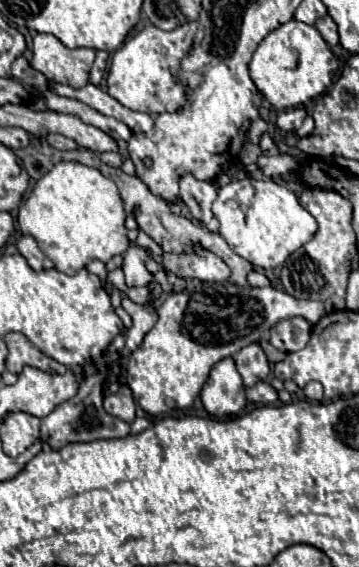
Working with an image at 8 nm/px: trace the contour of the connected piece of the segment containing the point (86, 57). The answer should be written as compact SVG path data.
M36 34L30 66L42 72L48 80L68 84L72 88L84 88L88 84L88 72L94 62L92 48L66 48L52 34Z

